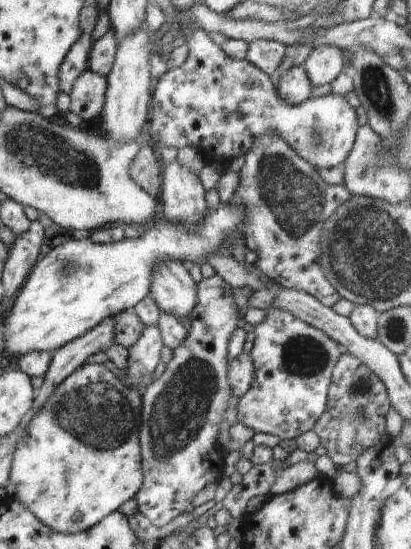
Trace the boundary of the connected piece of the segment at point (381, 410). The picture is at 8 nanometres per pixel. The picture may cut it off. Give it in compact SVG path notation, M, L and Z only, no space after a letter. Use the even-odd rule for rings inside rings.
M342 350L338 362L334 365L331 383L328 389L326 408L315 420L311 428L320 439L319 445L326 448L326 454L338 469L351 468L355 460L370 447L376 445L386 434L387 414L391 403L387 395L387 388L381 378L378 378L359 358L352 356L348 350Z

